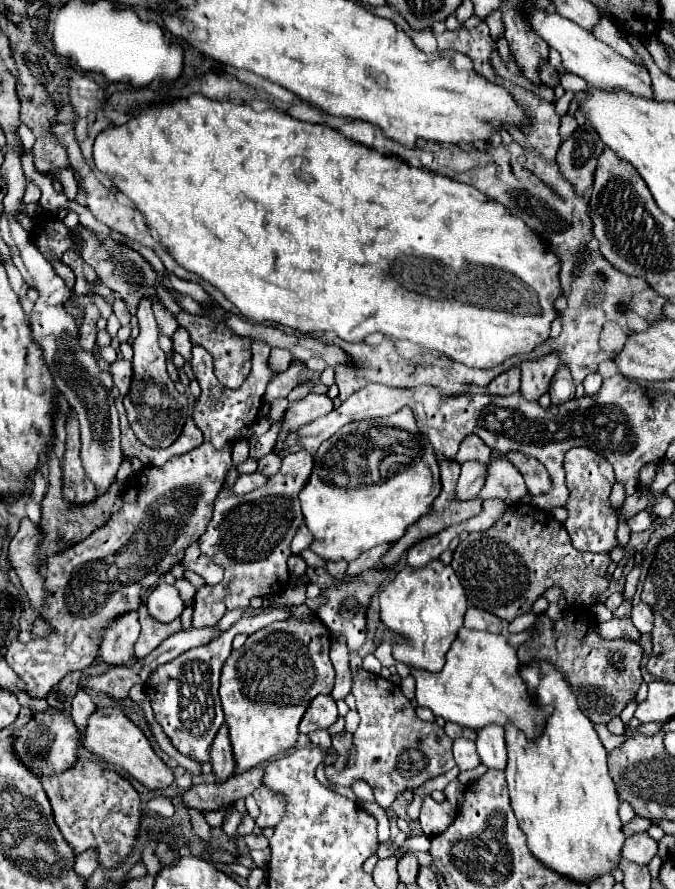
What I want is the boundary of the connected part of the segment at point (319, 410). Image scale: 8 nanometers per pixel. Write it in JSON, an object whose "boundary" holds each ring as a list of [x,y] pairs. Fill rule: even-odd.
{"boundary":[[[309,393],[305,399],[289,405],[281,433],[287,433],[287,429],[297,429],[299,425],[305,425],[307,421],[327,415],[331,411],[331,407],[333,407],[333,401],[327,395]]]}

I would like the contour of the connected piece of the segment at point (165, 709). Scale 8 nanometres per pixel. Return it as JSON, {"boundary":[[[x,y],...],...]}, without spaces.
{"boundary":[[[273,609],[267,613],[259,613],[253,617],[243,617],[235,623],[231,629],[227,629],[223,635],[217,639],[209,641],[207,645],[189,649],[187,653],[179,655],[175,661],[161,665],[145,683],[145,691],[151,699],[155,721],[163,727],[165,735],[171,739],[173,747],[183,753],[185,757],[199,761],[199,763],[209,763],[209,747],[223,725],[223,709],[219,705],[219,673],[223,661],[231,653],[231,641],[237,633],[251,635],[263,627],[267,627],[273,621],[285,621],[289,619],[287,609]]]}

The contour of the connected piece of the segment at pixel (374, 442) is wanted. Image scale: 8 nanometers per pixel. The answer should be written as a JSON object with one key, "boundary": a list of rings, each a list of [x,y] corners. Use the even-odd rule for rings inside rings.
{"boundary":[[[399,409],[395,421],[383,417],[349,423],[319,447],[311,479],[299,495],[305,525],[315,537],[309,549],[327,561],[353,561],[371,547],[395,543],[409,525],[431,513],[439,493],[435,449],[417,429],[411,409]]]}

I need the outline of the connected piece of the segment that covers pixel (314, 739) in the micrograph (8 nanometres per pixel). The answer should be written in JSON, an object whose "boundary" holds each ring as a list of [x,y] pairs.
{"boundary":[[[315,731],[315,733],[311,733],[311,735],[309,735],[309,739],[311,739],[311,743],[315,743],[315,745],[323,747],[323,749],[325,749],[325,753],[333,747],[333,745],[331,745],[331,735],[329,735],[327,731]]]}

